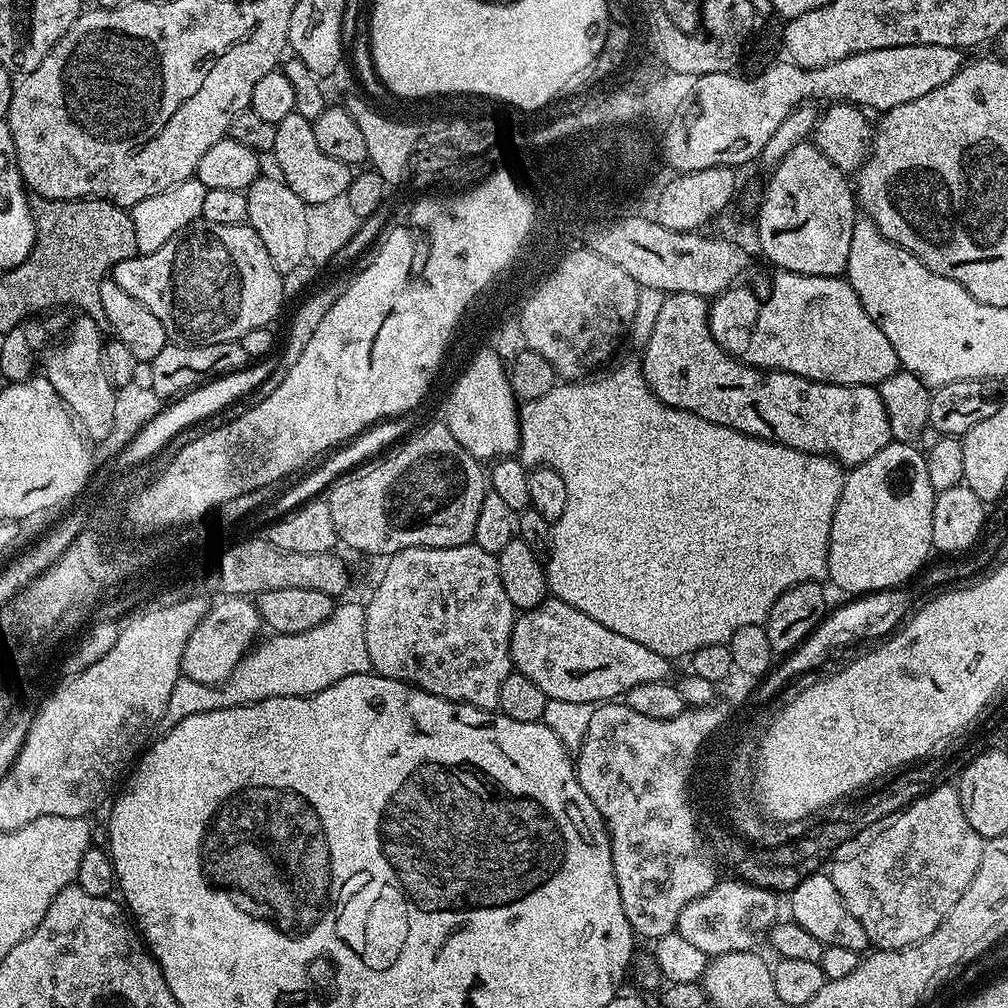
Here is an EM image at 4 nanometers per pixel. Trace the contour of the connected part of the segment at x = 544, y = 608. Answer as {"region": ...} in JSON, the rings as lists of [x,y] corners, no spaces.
{"region":[[[546,598],[536,608],[517,615],[512,636],[508,639],[508,649],[513,669],[530,678],[530,682],[534,682],[534,686],[538,686],[538,690],[542,690],[549,700],[586,702],[593,706],[622,698],[634,690],[634,686],[642,686],[642,682],[668,680],[673,664],[669,657],[654,654],[654,650],[646,650],[642,642],[633,642],[622,634],[614,634],[614,630],[606,630],[606,626],[602,626],[602,622],[594,622],[590,614],[582,614],[582,610],[574,610],[574,606],[555,598]]]}

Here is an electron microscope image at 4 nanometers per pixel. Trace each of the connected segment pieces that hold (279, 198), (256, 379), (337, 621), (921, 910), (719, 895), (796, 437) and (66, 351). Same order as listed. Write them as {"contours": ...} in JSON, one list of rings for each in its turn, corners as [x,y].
{"contours":[[[[261,176],[254,181],[247,191],[247,223],[249,227],[255,230],[255,233],[262,239],[262,244],[266,248],[266,252],[270,254],[270,260],[274,262],[274,266],[282,274],[293,273],[298,266],[305,263],[306,254],[306,210],[307,204],[304,200],[290,190],[288,186],[279,177],[267,178]]],[[[265,358],[259,362],[253,363],[251,366],[245,366],[238,372],[232,372],[228,376],[220,376],[218,379],[210,380],[199,388],[193,388],[188,393],[184,393],[181,397],[177,397],[171,401],[166,407],[163,407],[159,413],[136,434],[135,438],[127,444],[120,452],[118,461],[122,465],[130,468],[159,455],[160,450],[166,445],[178,432],[186,427],[210,417],[211,415],[222,411],[224,407],[241,400],[262,382],[269,378],[271,372],[276,366],[276,360]]],[[[337,603],[330,618],[314,626],[314,630],[285,636],[276,634],[265,644],[257,643],[240,659],[238,666],[234,666],[230,678],[219,686],[181,678],[170,694],[170,702],[166,702],[163,723],[171,726],[182,722],[182,718],[190,718],[190,714],[237,708],[239,704],[256,704],[275,696],[313,696],[350,674],[372,671],[370,650],[366,650],[364,609],[363,603]]],[[[951,783],[941,784],[925,796],[918,797],[877,828],[880,829],[861,848],[854,849],[841,860],[833,859],[830,875],[834,890],[838,890],[842,902],[846,902],[846,910],[850,910],[850,914],[854,914],[866,929],[869,945],[880,950],[909,948],[934,934],[950,910],[954,910],[958,898],[966,894],[966,886],[970,886],[974,874],[978,874],[985,839],[974,830],[974,826],[970,826],[970,822],[966,822],[960,789]]],[[[737,878],[721,879],[702,898],[690,902],[682,910],[676,923],[676,932],[693,946],[698,946],[710,958],[730,954],[731,951],[753,951],[778,922],[780,912],[777,893],[756,885],[745,884]]],[[[674,293],[667,295],[662,310],[658,310],[658,318],[655,319],[653,332],[649,334],[647,343],[643,345],[644,360],[642,359],[642,371],[646,378],[650,390],[668,408],[686,410],[690,414],[698,414],[698,418],[706,418],[712,424],[721,424],[727,428],[733,428],[739,432],[745,432],[747,436],[756,436],[760,440],[770,440],[773,444],[785,444],[794,450],[803,452],[815,452],[818,456],[831,456],[833,460],[839,460],[841,465],[855,466],[866,462],[866,458],[874,458],[878,450],[882,450],[893,439],[892,426],[888,411],[884,405],[884,400],[880,397],[879,387],[870,384],[823,384],[814,382],[801,376],[795,376],[789,372],[773,372],[771,370],[761,370],[752,368],[748,364],[742,364],[739,360],[723,352],[714,338],[714,334],[708,325],[709,301],[698,294]]],[[[83,314],[75,318],[77,320],[73,322],[72,329],[68,332],[68,341],[58,345],[52,353],[49,351],[43,357],[42,372],[48,377],[50,386],[58,390],[58,398],[62,398],[62,402],[71,412],[79,431],[89,441],[100,442],[106,438],[113,423],[117,389],[104,368],[106,340],[105,337],[100,337],[101,325],[96,324],[94,318]]]]}

